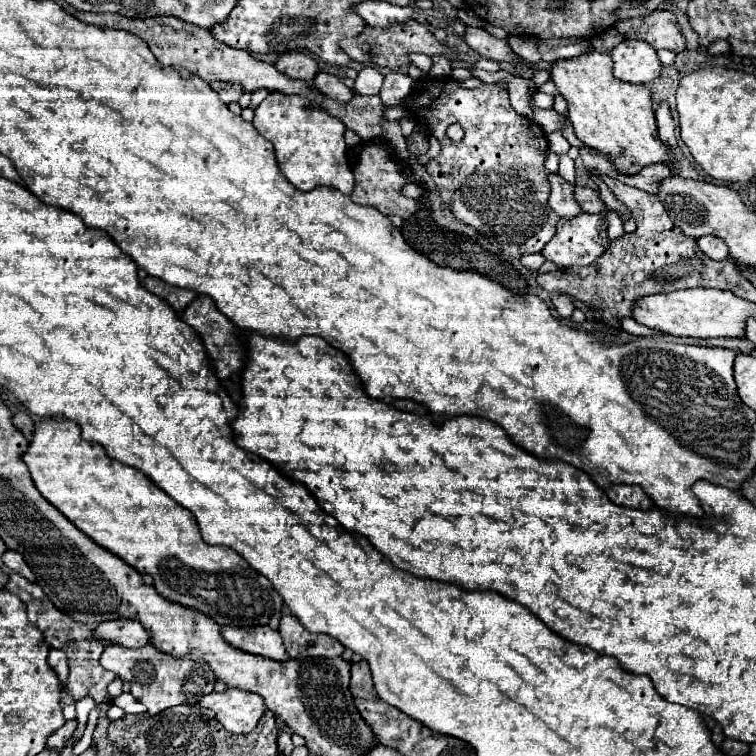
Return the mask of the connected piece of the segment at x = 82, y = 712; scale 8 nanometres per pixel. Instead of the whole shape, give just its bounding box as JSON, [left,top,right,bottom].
[73,698,95,742]

